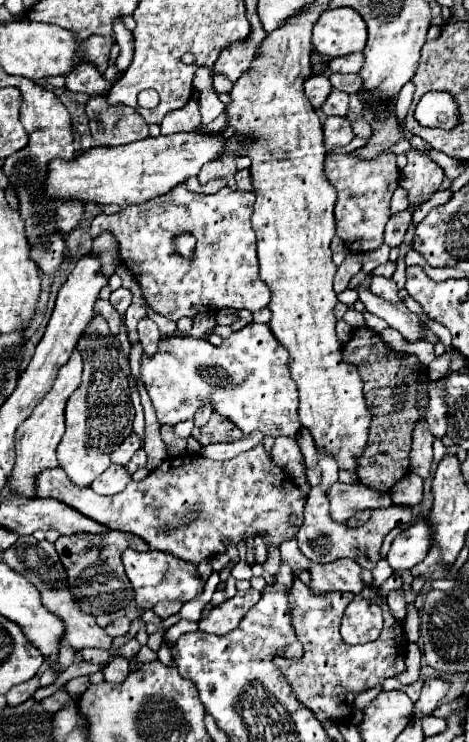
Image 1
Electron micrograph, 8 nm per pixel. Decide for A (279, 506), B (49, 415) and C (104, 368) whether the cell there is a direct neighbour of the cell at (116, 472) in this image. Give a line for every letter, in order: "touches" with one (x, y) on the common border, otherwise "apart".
A: touches (109, 494)
B: apart
C: touches (100, 474)

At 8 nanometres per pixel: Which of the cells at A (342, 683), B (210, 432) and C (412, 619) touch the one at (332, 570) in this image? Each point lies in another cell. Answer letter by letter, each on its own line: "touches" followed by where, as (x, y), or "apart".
A: touches (331, 592)
B: apart
C: apart

